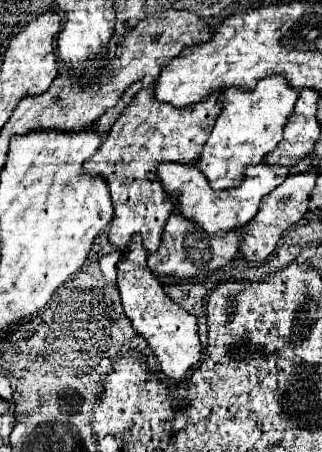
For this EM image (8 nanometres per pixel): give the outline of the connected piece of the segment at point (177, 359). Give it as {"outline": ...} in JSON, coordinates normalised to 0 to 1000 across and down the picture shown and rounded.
{"outline":[[[404,538],[366,582],[366,639],[379,657],[379,679],[391,701],[404,706],[410,723],[460,754],[478,785],[497,799],[503,821],[528,838],[565,838],[590,816],[621,803],[627,763],[615,750],[615,719],[609,701],[540,670],[491,626],[491,617],[466,604],[453,586],[453,551],[441,538]]]}

